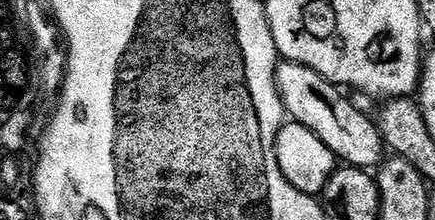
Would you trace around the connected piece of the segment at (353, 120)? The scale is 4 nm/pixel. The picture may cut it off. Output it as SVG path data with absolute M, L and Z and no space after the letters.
M286 60L278 64L280 66L275 70L275 86L279 89L279 98L284 108L291 113L288 115L294 121L313 131L335 153L336 159L348 167L370 171L384 161L385 145L378 125L372 119L370 122L346 98L348 95L340 87L326 82L320 74L313 72L313 68L305 68Z

